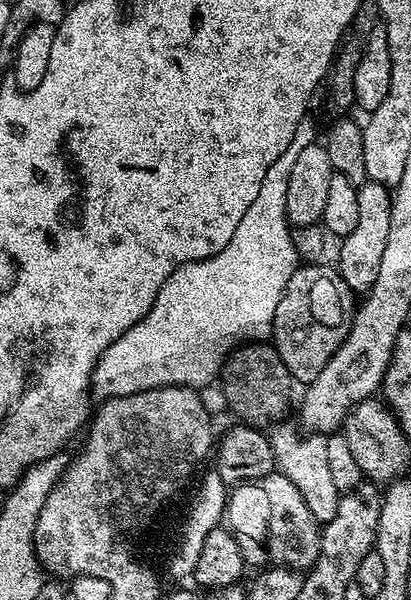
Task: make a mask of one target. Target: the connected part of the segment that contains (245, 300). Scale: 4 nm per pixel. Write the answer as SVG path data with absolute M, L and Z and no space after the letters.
M311 119L297 123L297 131L293 131L289 147L285 147L285 151L277 155L277 163L269 167L265 180L261 182L261 191L257 199L249 203L249 211L245 211L237 231L233 231L233 239L229 239L229 243L225 243L217 255L177 267L159 288L157 299L149 312L101 355L91 375L91 387L96 398L124 397L166 385L186 385L189 389L202 390L220 376L223 363L232 349L244 343L262 342L266 338L263 336L266 333L268 336L274 330L277 303L281 303L281 295L289 279L301 264L296 238L287 220L289 171L293 171L297 155L301 155L305 147L316 144L316 141L315 125Z

